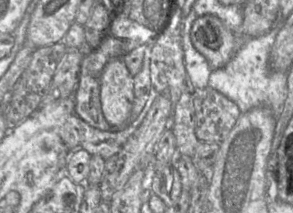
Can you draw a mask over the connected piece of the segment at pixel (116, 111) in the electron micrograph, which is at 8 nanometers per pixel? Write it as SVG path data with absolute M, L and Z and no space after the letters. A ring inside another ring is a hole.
M122 58L110 60L100 76L100 101L105 120L119 127L130 117L134 101L133 76Z

